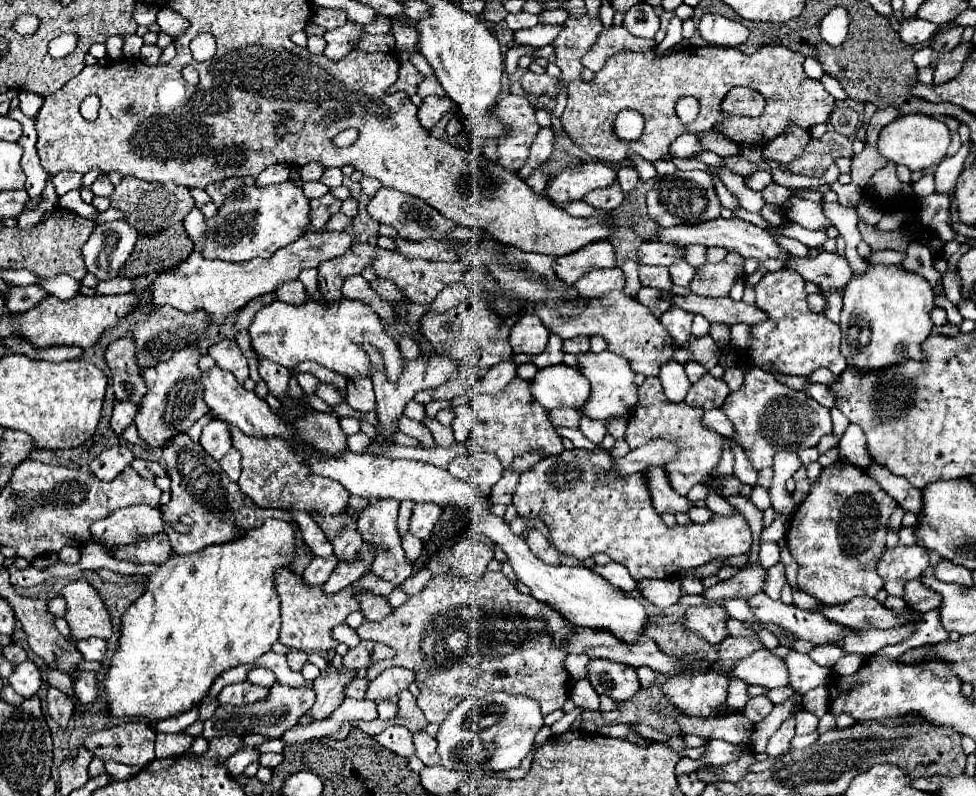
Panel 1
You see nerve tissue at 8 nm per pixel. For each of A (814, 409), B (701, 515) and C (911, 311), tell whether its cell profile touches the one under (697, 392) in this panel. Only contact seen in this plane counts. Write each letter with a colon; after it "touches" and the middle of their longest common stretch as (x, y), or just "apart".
A: touches (724, 400)
B: apart
C: apart

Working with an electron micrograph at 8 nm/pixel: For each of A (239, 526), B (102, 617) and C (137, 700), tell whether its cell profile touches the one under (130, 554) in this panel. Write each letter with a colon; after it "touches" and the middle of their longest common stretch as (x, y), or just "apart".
A: touches (169, 542)
B: apart
C: touches (166, 560)

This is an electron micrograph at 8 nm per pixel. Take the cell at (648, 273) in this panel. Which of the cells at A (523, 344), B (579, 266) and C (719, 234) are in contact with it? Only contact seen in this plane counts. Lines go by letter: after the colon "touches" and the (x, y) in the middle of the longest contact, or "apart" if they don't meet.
A: apart
B: apart
C: apart

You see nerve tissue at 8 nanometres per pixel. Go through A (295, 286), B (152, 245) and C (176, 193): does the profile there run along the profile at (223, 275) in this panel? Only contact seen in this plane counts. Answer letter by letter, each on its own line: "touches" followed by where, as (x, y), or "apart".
A: touches (282, 283)
B: touches (176, 265)
C: apart

